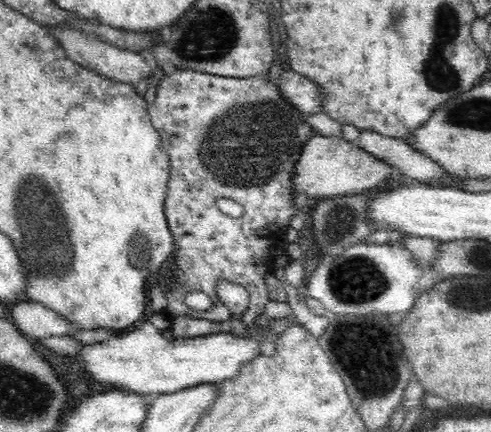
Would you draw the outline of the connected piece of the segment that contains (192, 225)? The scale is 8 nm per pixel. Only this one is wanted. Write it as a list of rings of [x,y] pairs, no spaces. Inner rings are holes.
[[[167,65],[163,66],[162,70],[164,75],[158,81],[156,97],[154,102],[148,105],[148,113],[155,131],[159,133],[163,149],[169,153],[170,160],[170,178],[165,201],[165,212],[171,234],[174,238],[174,249],[170,256],[171,272],[169,272],[165,278],[159,277],[160,287],[164,290],[167,298],[167,307],[164,312],[172,321],[175,320],[175,318],[179,318],[179,316],[185,316],[211,322],[225,322],[225,320],[231,318],[232,314],[229,309],[223,305],[223,302],[219,301],[219,296],[215,290],[217,290],[217,282],[219,282],[219,280],[229,280],[229,282],[233,282],[233,284],[241,284],[241,286],[244,286],[249,292],[250,302],[248,309],[242,315],[242,322],[245,326],[253,328],[256,324],[255,319],[265,310],[265,306],[267,306],[270,301],[265,275],[272,274],[275,271],[273,259],[271,259],[271,252],[277,247],[284,248],[284,246],[277,241],[277,232],[282,232],[283,226],[290,226],[291,218],[299,214],[298,209],[292,208],[295,206],[293,196],[293,172],[295,172],[295,164],[297,164],[297,160],[299,160],[299,156],[301,156],[303,144],[305,144],[307,140],[314,138],[318,132],[305,121],[306,116],[301,114],[301,111],[287,103],[287,99],[285,99],[283,93],[279,91],[279,85],[277,85],[277,82],[273,83],[269,81],[267,79],[267,73],[257,74],[257,76],[247,78],[229,78],[213,74],[204,74],[190,69],[177,69]],[[217,198],[231,198],[231,200],[239,202],[244,208],[244,213],[238,218],[225,215],[217,207]],[[191,290],[201,290],[201,292],[205,292],[212,300],[212,307],[206,311],[193,311],[187,307],[185,294],[191,292]]]

